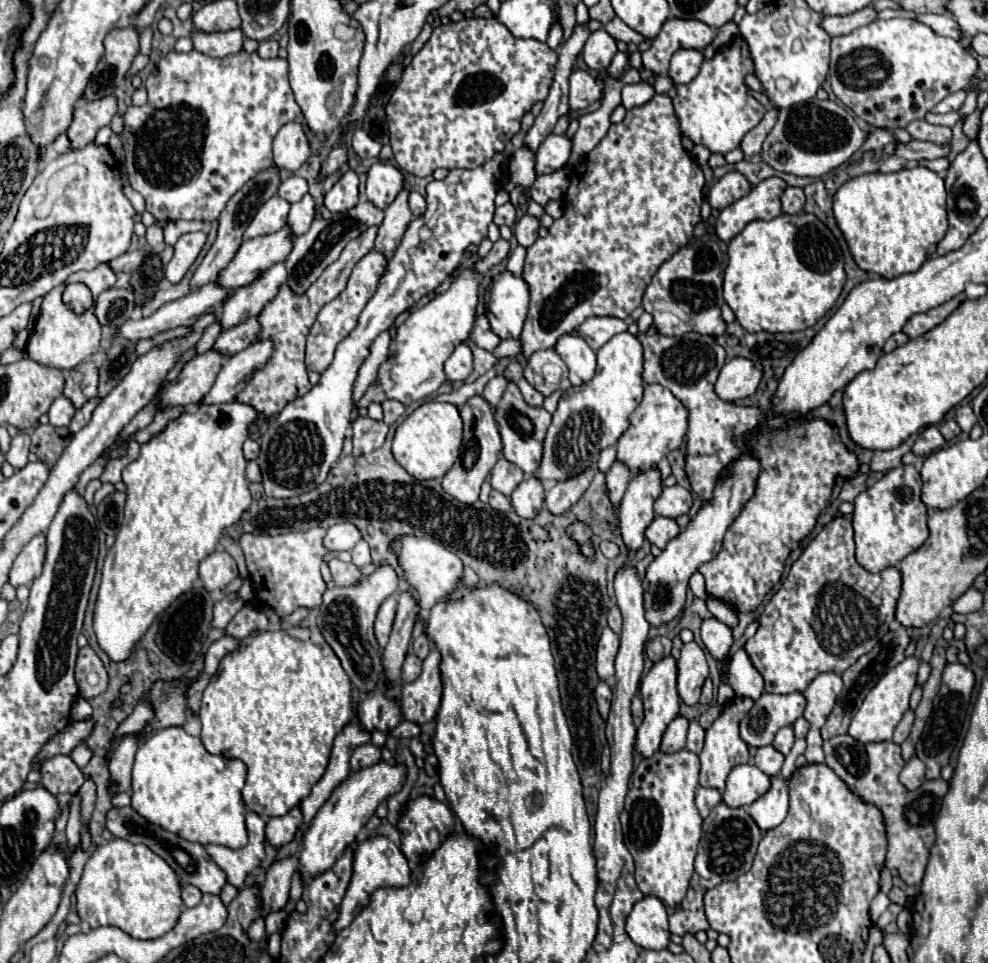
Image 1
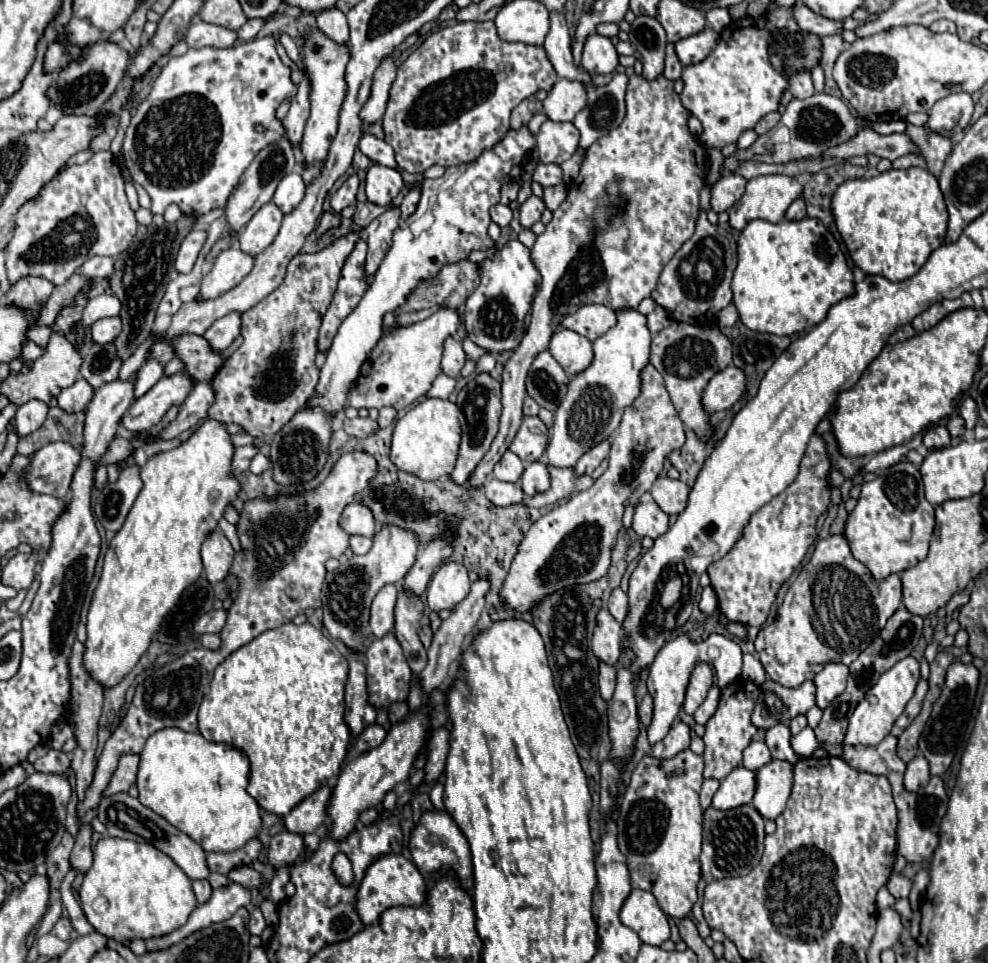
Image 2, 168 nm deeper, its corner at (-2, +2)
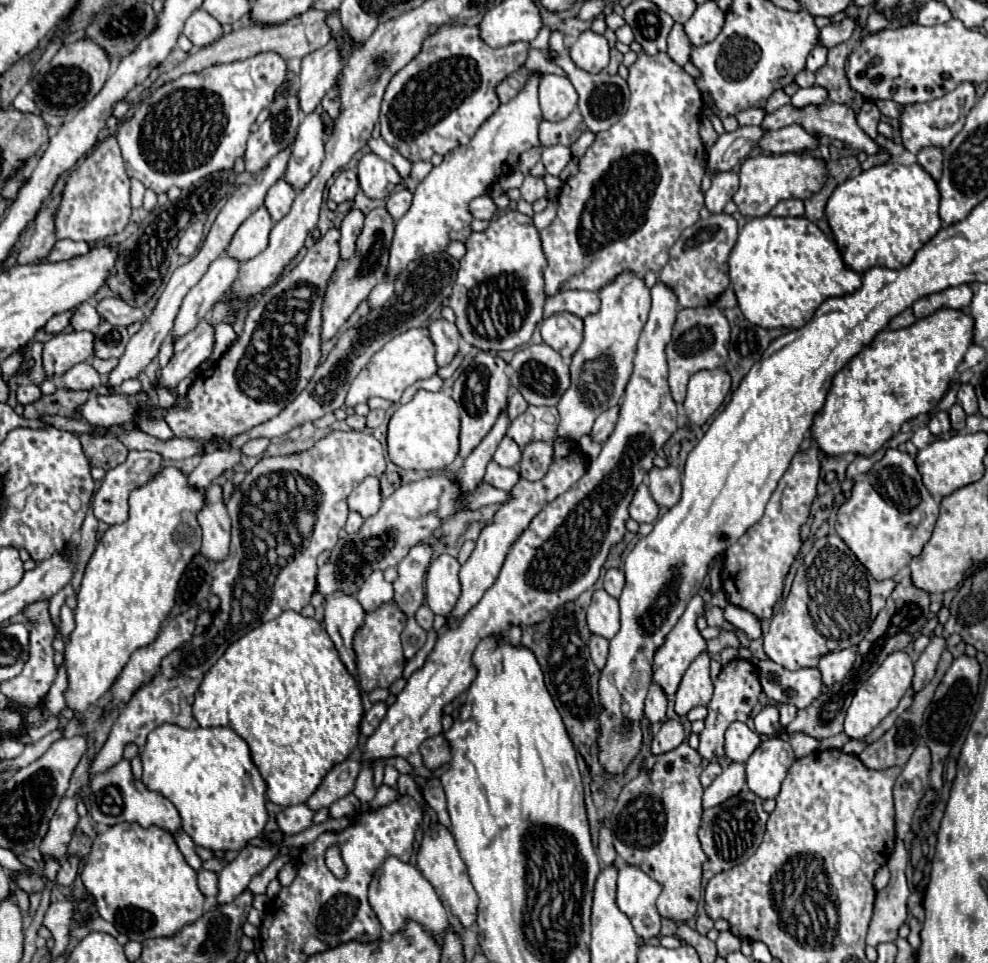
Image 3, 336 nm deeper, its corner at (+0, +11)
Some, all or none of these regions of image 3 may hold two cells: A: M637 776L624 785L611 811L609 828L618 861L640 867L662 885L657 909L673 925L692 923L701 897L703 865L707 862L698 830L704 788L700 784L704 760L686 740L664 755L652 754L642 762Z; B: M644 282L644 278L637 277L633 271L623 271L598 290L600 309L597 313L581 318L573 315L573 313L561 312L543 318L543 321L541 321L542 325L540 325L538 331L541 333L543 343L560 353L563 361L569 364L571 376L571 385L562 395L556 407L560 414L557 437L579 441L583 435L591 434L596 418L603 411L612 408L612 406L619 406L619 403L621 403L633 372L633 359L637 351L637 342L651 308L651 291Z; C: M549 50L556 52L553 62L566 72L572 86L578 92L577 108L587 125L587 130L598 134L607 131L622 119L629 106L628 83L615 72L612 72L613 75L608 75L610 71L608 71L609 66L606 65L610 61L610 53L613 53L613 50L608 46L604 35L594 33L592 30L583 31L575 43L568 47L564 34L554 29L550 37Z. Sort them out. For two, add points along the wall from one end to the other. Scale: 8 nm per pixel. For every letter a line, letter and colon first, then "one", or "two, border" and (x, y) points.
A: one
B: two, border (583, 318), (582, 339), (573, 353), (570, 363)
C: two, border (569, 47), (569, 58), (579, 68), (593, 73), (607, 70)

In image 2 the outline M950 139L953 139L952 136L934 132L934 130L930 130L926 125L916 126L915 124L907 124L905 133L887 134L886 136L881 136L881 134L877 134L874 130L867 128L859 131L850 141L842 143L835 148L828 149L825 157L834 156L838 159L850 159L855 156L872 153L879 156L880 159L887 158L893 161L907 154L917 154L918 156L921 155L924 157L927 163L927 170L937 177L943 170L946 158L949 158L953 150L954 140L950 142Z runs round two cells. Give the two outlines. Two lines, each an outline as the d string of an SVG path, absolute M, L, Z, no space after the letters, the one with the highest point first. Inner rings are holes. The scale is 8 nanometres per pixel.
M907 124L905 133L920 149L921 156L926 160L927 170L936 177L941 174L946 158L949 158L953 150L954 140L950 142L952 136L934 132L926 125L915 124Z
M872 129L859 131L850 141L840 144L835 148L830 148L825 153L825 157L834 156L838 159L850 159L872 153L879 158L897 160L907 154L921 155L918 146L911 142L910 136L906 133L894 133L881 136Z

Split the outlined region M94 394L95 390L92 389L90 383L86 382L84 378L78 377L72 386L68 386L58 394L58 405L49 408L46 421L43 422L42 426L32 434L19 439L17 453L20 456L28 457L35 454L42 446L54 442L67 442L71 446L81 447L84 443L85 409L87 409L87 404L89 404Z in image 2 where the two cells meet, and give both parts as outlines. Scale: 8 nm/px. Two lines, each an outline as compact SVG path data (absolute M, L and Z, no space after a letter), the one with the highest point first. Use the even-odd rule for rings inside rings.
M78 377L72 386L62 390L58 394L57 408L65 411L66 414L76 414L87 409L90 399L94 396L95 390L84 378Z
M51 407L42 426L19 439L17 453L28 457L42 446L54 442L67 442L71 446L81 447L84 443L84 421L85 411L66 414L60 408Z

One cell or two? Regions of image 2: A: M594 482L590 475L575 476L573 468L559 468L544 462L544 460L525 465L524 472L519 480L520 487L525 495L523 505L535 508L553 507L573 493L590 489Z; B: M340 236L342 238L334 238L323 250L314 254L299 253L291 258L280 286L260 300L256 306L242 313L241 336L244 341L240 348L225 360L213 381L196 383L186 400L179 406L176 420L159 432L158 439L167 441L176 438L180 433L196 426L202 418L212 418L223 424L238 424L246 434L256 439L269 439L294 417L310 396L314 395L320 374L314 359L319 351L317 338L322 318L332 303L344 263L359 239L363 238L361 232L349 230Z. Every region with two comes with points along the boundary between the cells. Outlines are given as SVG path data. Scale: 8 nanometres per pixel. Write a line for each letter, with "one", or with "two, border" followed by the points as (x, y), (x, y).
A: two, border (545, 462), (544, 465), (550, 479), (549, 488), (525, 498)
B: two, border (213, 381), (212, 385), (215, 394), (214, 401), (207, 410), (208, 417)

